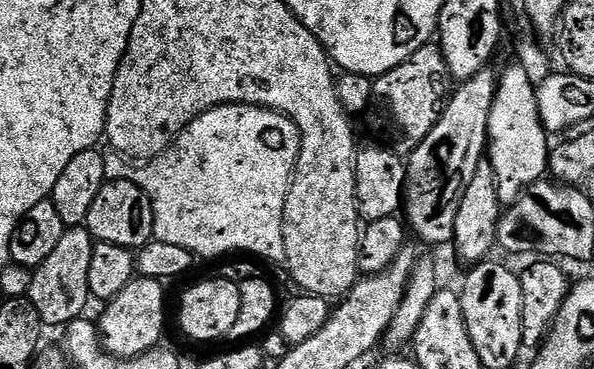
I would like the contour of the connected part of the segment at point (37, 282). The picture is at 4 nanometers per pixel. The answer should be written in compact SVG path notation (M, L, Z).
M85 225L68 228L63 233L63 237L59 237L59 245L55 245L51 257L47 257L47 261L40 263L33 271L33 280L27 298L35 305L46 328L64 328L71 321L86 314L85 306L91 303L89 274L94 246L95 240Z

